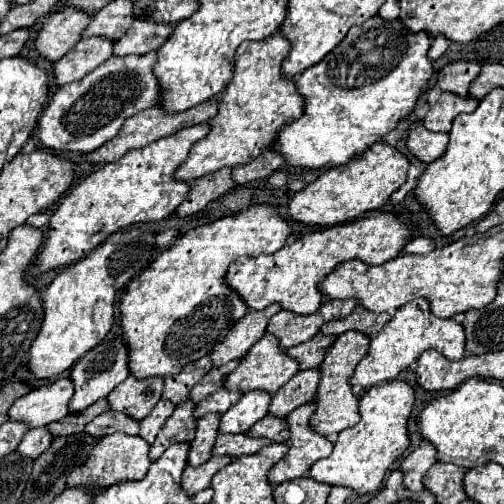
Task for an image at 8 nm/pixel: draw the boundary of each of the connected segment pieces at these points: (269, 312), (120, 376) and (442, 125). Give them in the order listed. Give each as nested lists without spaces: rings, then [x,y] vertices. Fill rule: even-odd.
[[[269,305],[263,311],[249,311],[243,319],[239,319],[231,333],[211,349],[213,367],[221,367],[233,359],[241,359],[253,343],[257,343],[265,335],[265,327],[269,319],[281,311],[281,305]]]
[[[105,339],[99,345],[95,345],[95,349],[91,349],[89,353],[85,353],[71,369],[69,373],[71,383],[75,385],[75,393],[71,397],[71,405],[69,405],[69,413],[81,413],[83,409],[87,409],[89,405],[93,405],[99,399],[105,399],[107,393],[111,393],[111,389],[115,389],[119,383],[123,383],[129,377],[129,369],[127,369],[127,347],[123,345],[123,339]]]
[[[441,93],[437,103],[427,111],[423,119],[423,127],[435,133],[449,133],[451,121],[459,113],[471,113],[477,105],[479,101],[471,97],[455,97],[453,93]]]

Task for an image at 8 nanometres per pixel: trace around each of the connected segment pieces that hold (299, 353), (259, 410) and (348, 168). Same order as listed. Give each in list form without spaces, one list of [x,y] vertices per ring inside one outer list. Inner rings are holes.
[[[317,333],[313,339],[305,341],[305,343],[299,343],[291,349],[287,349],[287,355],[295,361],[299,361],[299,369],[315,369],[321,365],[323,357],[325,357],[325,349],[327,345],[331,345],[335,341],[333,335],[323,335],[323,333]]]
[[[263,391],[245,393],[241,401],[237,401],[233,407],[229,407],[229,411],[221,415],[219,433],[229,433],[229,435],[245,433],[249,427],[253,427],[259,419],[267,415],[269,403],[271,403],[269,393]]]
[[[375,143],[361,157],[355,157],[347,165],[339,165],[321,173],[317,181],[295,193],[289,203],[289,215],[299,223],[321,227],[353,221],[367,211],[379,209],[391,197],[391,193],[407,181],[407,167],[409,159],[395,147],[387,143]]]

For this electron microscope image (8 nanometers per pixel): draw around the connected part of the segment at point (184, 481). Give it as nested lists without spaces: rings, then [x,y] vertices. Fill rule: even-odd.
[[[211,457],[207,463],[199,467],[187,467],[181,477],[181,489],[185,489],[187,495],[195,495],[197,491],[207,489],[211,483],[211,477],[227,463],[231,463],[231,457]]]

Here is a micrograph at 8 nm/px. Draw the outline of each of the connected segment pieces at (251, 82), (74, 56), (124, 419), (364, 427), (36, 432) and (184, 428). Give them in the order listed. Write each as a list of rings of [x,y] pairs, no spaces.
[[[275,33],[263,41],[239,45],[235,53],[233,77],[225,85],[219,99],[217,115],[209,121],[211,131],[191,147],[189,157],[173,175],[177,181],[191,183],[203,175],[215,173],[217,169],[251,163],[259,153],[263,153],[263,149],[275,143],[275,131],[301,117],[303,97],[295,91],[295,83],[291,79],[281,77],[281,63],[289,49],[291,45],[281,33]]]
[[[89,37],[81,39],[69,53],[65,53],[55,65],[55,85],[67,85],[83,79],[97,65],[107,61],[113,55],[113,41],[107,37]]]
[[[107,411],[95,417],[91,423],[87,423],[85,433],[91,437],[107,437],[111,433],[127,433],[127,435],[137,435],[139,433],[139,421],[127,417],[125,413],[115,413]]]
[[[403,381],[381,383],[365,391],[359,399],[361,421],[337,435],[331,455],[315,461],[309,469],[309,475],[319,483],[349,487],[357,493],[379,491],[385,471],[409,447],[407,419],[411,415],[413,401],[413,389]]]
[[[39,427],[39,429],[29,429],[25,435],[23,435],[23,441],[19,443],[19,449],[17,453],[21,453],[23,457],[27,459],[35,459],[39,457],[49,445],[51,445],[51,433],[45,429],[45,427]]]
[[[183,401],[183,405],[175,405],[175,411],[165,421],[155,443],[151,445],[153,461],[173,443],[191,443],[191,437],[195,437],[195,425],[197,425],[197,419],[193,417],[193,409],[195,409],[193,401]]]

